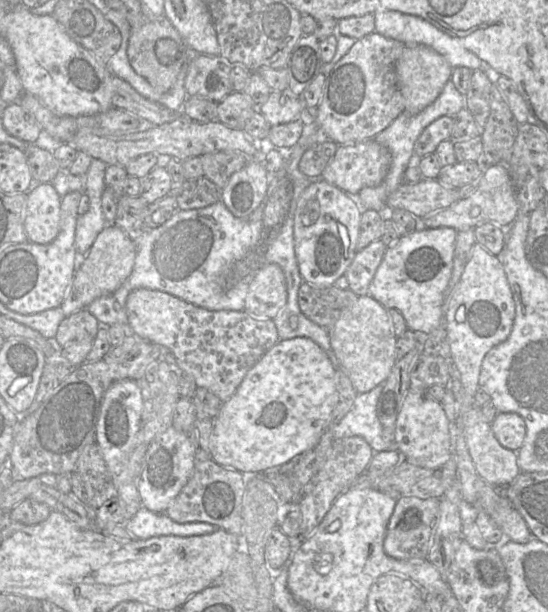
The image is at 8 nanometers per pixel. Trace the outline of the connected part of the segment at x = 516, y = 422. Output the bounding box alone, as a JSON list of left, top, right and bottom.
[490,412,526,452]

